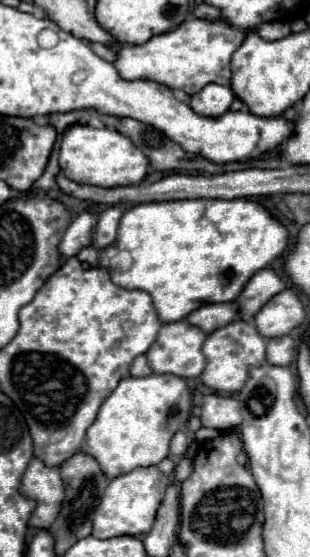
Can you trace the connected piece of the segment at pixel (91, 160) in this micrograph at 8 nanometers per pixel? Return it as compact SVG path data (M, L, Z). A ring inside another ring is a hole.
M72 125L62 133L60 145L60 171L76 181L98 187L120 187L120 185L138 185L148 169L148 157L122 133L114 129L94 129L88 125Z

